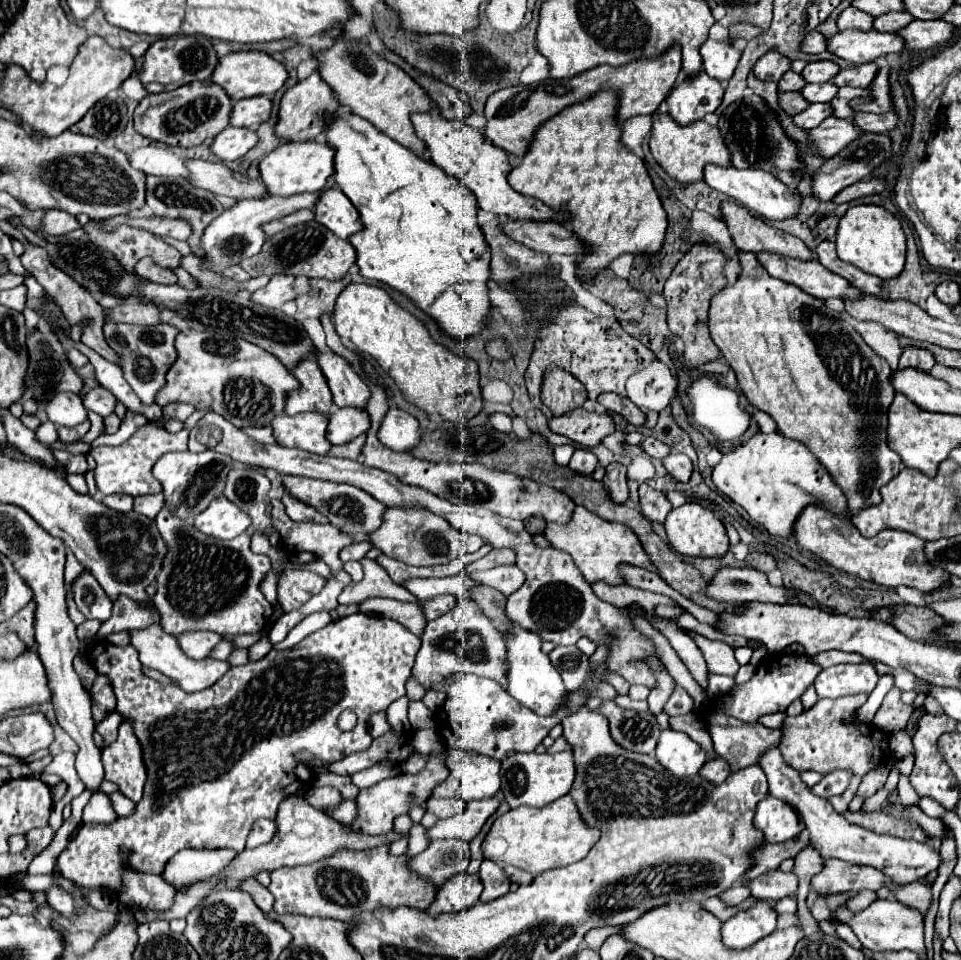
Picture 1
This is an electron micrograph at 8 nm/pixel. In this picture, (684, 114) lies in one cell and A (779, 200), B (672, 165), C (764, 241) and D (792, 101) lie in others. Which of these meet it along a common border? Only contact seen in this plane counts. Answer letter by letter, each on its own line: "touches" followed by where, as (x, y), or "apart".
A: apart
B: touches (682, 124)
C: apart
D: apart

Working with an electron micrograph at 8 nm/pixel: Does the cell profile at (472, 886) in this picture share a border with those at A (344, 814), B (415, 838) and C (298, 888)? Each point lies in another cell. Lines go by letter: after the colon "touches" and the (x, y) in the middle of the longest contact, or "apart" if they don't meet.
A: apart
B: apart
C: touches (433, 899)

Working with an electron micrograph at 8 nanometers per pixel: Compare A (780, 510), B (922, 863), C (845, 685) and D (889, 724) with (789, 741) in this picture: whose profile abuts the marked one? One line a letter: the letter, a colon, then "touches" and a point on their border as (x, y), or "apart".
A: apart
B: touches (785, 761)
C: touches (843, 697)
D: touches (879, 729)

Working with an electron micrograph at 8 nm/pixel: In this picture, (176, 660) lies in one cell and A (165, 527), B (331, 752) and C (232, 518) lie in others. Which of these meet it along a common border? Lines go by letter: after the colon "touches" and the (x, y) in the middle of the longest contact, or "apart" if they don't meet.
A: touches (165, 631)
B: touches (203, 689)
C: apart

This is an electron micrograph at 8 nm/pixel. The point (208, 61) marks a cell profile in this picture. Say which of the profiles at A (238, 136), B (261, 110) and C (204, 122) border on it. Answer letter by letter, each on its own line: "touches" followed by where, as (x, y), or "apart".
A: apart
B: apart
C: touches (180, 86)

